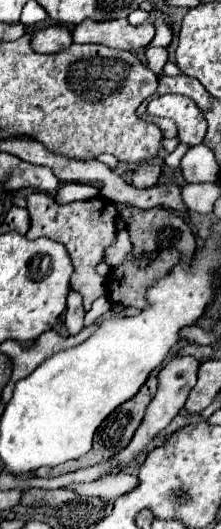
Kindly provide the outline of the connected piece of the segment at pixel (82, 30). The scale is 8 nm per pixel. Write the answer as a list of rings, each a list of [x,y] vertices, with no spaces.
[[[151,16],[139,24],[131,26],[127,20],[107,20],[107,22],[95,22],[95,20],[83,20],[79,26],[73,26],[73,42],[77,44],[103,44],[109,48],[121,48],[121,50],[143,50],[155,36],[153,20]]]

